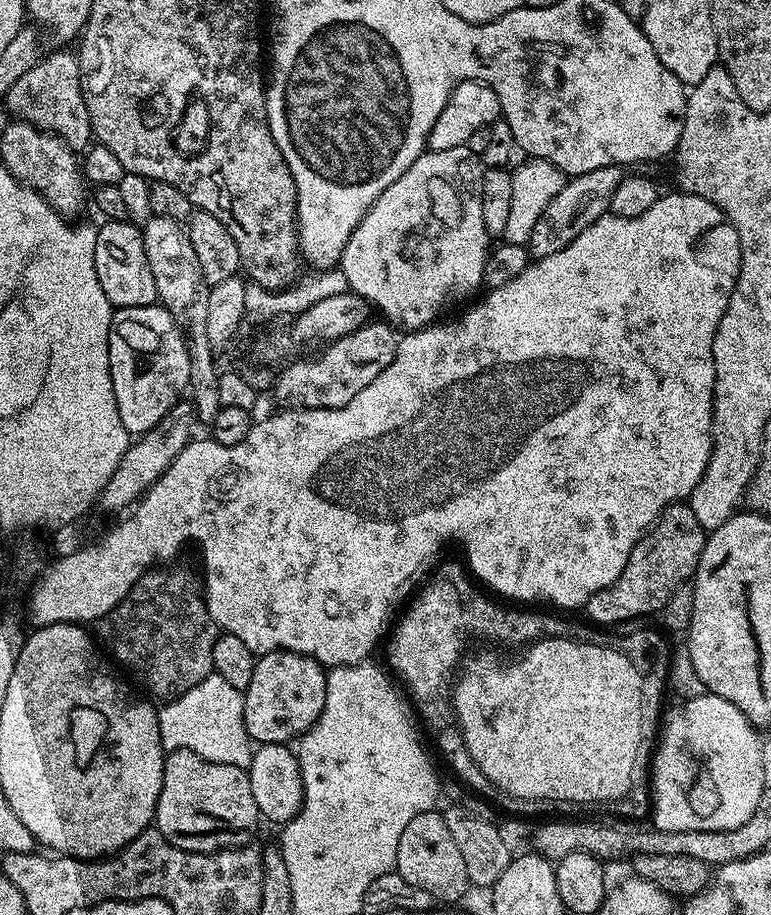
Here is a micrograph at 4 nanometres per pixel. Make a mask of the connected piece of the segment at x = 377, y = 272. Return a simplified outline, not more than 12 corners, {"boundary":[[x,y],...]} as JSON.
{"boundary":[[425,150],[340,254],[404,330],[484,284],[481,157]]}

